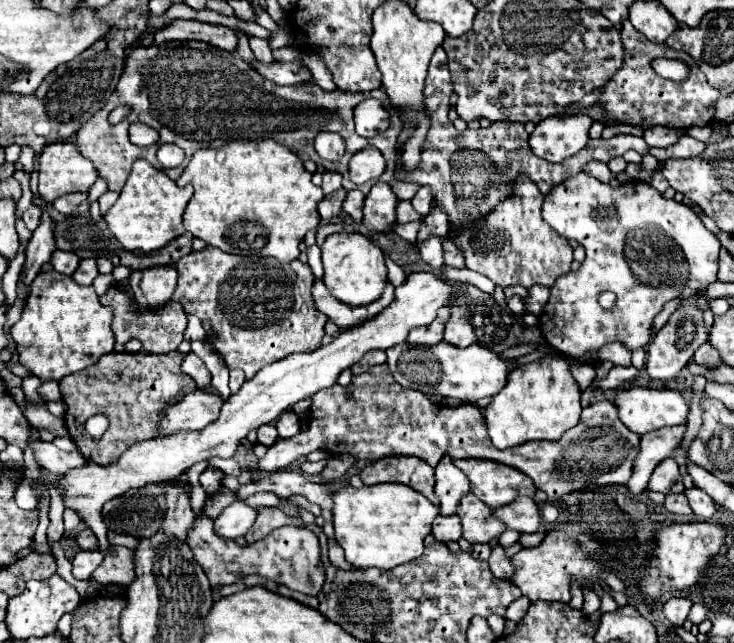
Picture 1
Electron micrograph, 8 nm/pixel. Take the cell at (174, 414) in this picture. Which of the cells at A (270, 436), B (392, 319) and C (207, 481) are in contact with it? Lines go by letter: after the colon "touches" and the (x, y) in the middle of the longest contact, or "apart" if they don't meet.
A: apart
B: touches (194, 429)
C: apart

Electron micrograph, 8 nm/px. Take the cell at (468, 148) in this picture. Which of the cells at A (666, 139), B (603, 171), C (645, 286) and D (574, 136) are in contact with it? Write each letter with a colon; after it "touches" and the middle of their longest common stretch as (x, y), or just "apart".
A: touches (645, 141)
B: touches (592, 161)
C: touches (562, 181)
D: touches (550, 161)

